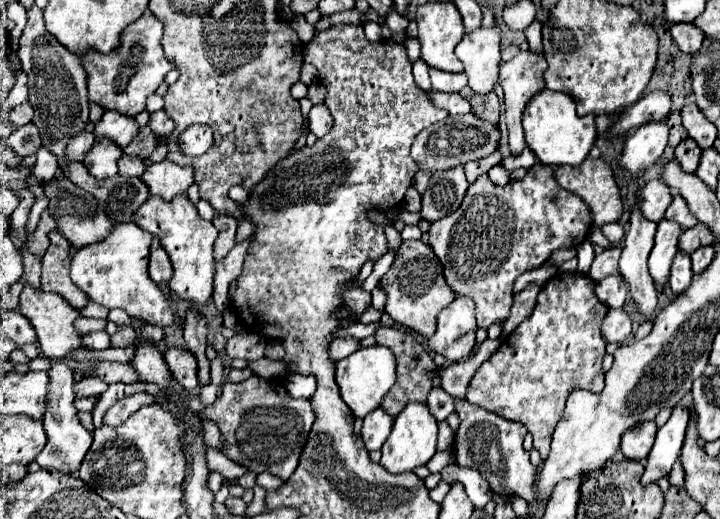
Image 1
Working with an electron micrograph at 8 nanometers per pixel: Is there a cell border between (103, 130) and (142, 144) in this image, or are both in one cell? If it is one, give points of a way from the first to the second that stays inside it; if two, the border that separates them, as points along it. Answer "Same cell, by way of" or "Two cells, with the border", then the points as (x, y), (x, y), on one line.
Two cells, with the border (123, 151), (136, 137), (139, 128)

